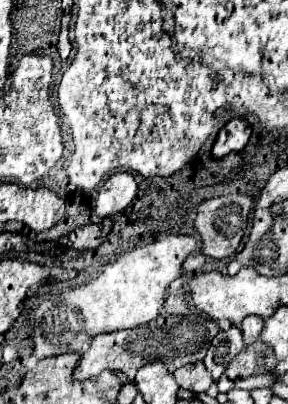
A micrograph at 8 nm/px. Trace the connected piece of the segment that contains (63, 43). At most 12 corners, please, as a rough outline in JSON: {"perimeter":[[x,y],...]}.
{"perimeter":[[62,16],[58,34],[58,54],[68,58],[72,46],[68,40],[70,16]]}

